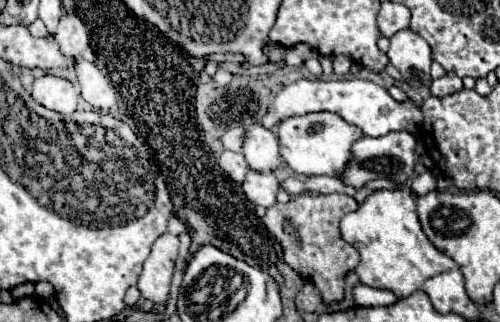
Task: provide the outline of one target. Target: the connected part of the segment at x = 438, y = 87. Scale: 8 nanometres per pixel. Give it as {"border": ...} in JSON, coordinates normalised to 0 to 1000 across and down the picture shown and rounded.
{"border":[[[892,230],[876,248],[864,248],[864,261],[860,261],[864,298],[900,298],[900,292],[920,286],[924,273],[928,273],[928,261],[912,230]]]}

